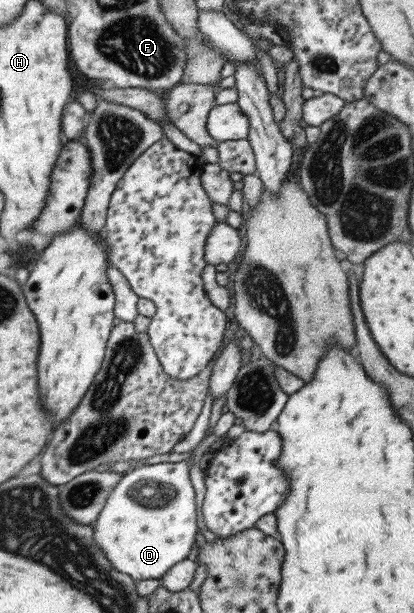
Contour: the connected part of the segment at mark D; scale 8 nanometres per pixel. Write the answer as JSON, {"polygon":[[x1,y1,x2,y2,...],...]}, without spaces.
{"polygon":[[211,433,202,438,186,459,139,466,126,472,116,483,91,524,92,540,113,569,135,581,158,580,172,564,186,559,198,532,190,465,198,461,217,439,226,440,226,436]]}

